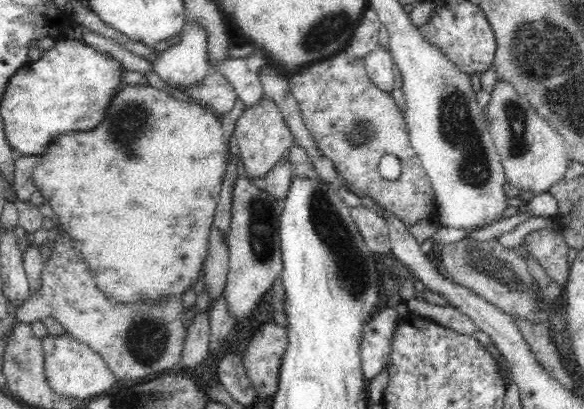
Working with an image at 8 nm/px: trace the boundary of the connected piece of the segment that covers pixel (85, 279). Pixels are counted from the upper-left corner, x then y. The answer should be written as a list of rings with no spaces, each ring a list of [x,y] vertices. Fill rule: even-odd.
[[[63,232],[51,244],[51,254],[41,270],[41,290],[25,298],[25,302],[16,310],[16,317],[17,321],[27,325],[41,322],[45,316],[55,318],[63,325],[69,336],[88,344],[103,358],[107,369],[113,372],[117,381],[134,381],[163,372],[163,370],[179,367],[187,336],[187,328],[184,328],[181,318],[185,312],[187,311],[184,311],[181,296],[165,296],[161,300],[149,300],[149,302],[135,304],[120,304],[120,302],[107,300],[107,297],[97,288],[81,253],[76,250],[69,236]]]

